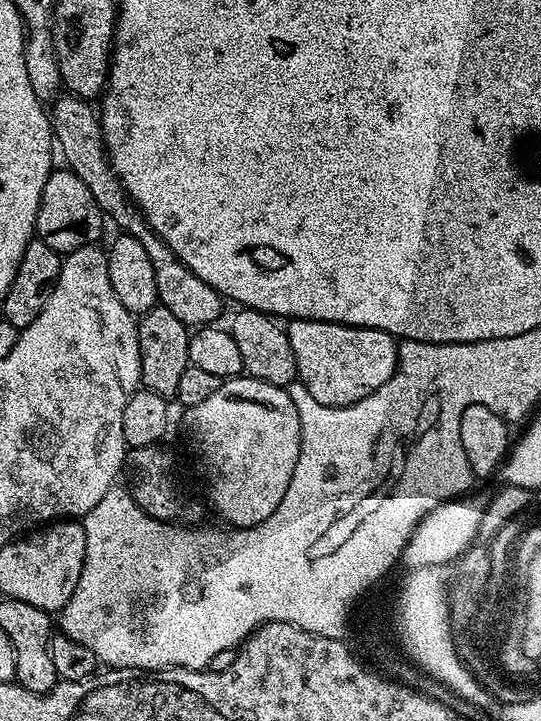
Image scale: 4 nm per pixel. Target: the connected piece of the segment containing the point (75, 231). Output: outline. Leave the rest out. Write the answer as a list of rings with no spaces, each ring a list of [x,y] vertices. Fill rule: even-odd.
[[[54,170],[46,178],[46,186],[42,190],[42,198],[36,215],[35,235],[46,246],[50,246],[61,254],[78,250],[87,244],[96,244],[104,232],[106,217],[96,205],[94,194],[71,170]]]

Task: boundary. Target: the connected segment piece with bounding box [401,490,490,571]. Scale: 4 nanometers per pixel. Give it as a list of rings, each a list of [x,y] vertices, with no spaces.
[[[479,490],[469,493],[465,499],[457,498],[439,504],[418,524],[403,550],[401,565],[412,571],[418,567],[442,565],[461,557],[464,551],[477,539],[484,509],[490,501],[489,495]]]

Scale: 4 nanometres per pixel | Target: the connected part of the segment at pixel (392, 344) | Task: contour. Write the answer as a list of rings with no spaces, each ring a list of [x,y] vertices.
[[[289,319],[286,331],[290,338],[290,346],[294,350],[294,362],[299,383],[310,390],[314,402],[322,402],[327,408],[348,408],[354,402],[366,398],[378,386],[390,382],[396,373],[398,363],[398,340],[388,332],[377,328],[355,328],[349,324],[331,324],[321,320]]]

